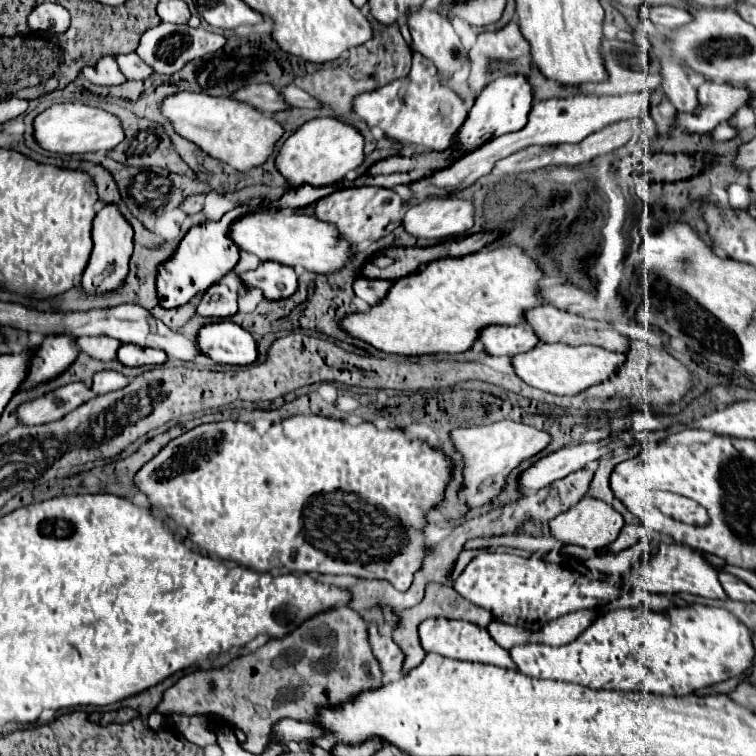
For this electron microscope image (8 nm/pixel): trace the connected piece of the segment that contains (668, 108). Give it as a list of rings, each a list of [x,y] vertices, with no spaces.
[[[662,99],[660,103],[652,105],[650,115],[658,127],[658,131],[662,135],[670,135],[672,133],[672,123],[674,123],[674,113],[676,109],[672,107],[672,103],[668,103],[668,99]]]

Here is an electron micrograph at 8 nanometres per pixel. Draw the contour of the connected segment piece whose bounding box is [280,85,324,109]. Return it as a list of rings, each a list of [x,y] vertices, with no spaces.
[[[286,85],[280,91],[282,91],[286,103],[290,103],[292,107],[306,107],[306,109],[322,109],[324,107],[324,103],[320,103],[320,99],[314,99],[312,95],[298,89],[296,85]]]

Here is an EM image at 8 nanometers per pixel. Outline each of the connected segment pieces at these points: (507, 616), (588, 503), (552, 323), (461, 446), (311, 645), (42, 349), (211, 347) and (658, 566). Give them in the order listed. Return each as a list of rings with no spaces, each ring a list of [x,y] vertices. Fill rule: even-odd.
[[[480,551],[456,577],[454,589],[474,605],[488,609],[496,621],[518,625],[526,631],[540,631],[548,621],[554,621],[570,611],[614,603],[618,599],[618,591],[622,591],[622,587],[618,587],[618,575],[598,573],[594,569],[578,573],[569,567],[550,563],[548,555],[542,553],[520,557],[484,551]],[[544,567],[548,567],[546,573]]]
[[[582,499],[572,511],[556,517],[556,523],[548,523],[552,535],[562,543],[580,545],[586,549],[602,549],[610,545],[624,521],[618,511],[598,499]]]
[[[540,305],[534,307],[530,311],[526,311],[524,315],[526,325],[532,327],[532,331],[538,335],[538,339],[542,343],[568,343],[568,345],[600,345],[606,347],[610,351],[628,351],[630,349],[630,339],[622,333],[618,333],[610,323],[606,321],[598,321],[598,319],[588,319],[588,317],[580,317],[576,313],[570,311],[562,311],[558,307],[552,305]]]
[[[504,421],[504,423],[492,423],[486,427],[466,427],[466,429],[454,429],[450,433],[450,441],[454,449],[462,455],[464,459],[464,469],[462,469],[462,489],[458,495],[464,497],[468,507],[482,505],[490,501],[504,485],[506,475],[522,461],[538,451],[542,451],[550,435],[544,431],[538,431],[536,427],[524,425],[524,423],[514,423],[514,421]]]
[[[334,607],[330,611],[322,611],[310,617],[286,637],[270,639],[254,653],[242,655],[224,667],[198,669],[184,675],[182,679],[178,679],[178,683],[174,683],[164,693],[162,701],[156,707],[156,713],[186,715],[186,717],[190,715],[218,717],[230,723],[232,727],[242,729],[248,737],[248,743],[262,743],[264,747],[264,739],[268,739],[268,733],[280,719],[290,717],[296,721],[312,721],[312,715],[316,715],[316,707],[324,707],[324,705],[330,707],[330,705],[342,703],[344,699],[350,699],[352,695],[356,695],[356,691],[364,691],[366,687],[378,687],[380,683],[382,683],[382,671],[368,647],[366,621],[360,617],[360,613],[348,607]]]
[[[48,335],[32,357],[30,375],[28,381],[22,383],[22,389],[34,387],[36,383],[50,381],[52,377],[60,375],[68,365],[72,365],[76,355],[78,351],[70,345],[68,335]]]
[[[218,321],[200,327],[194,343],[204,357],[216,363],[250,365],[258,357],[252,335],[232,321]]]
[[[660,543],[658,553],[644,559],[644,563],[634,569],[634,575],[630,575],[626,579],[626,583],[630,585],[630,589],[636,587],[636,585],[642,585],[650,593],[686,591],[686,593],[694,593],[694,595],[700,595],[700,597],[726,599],[726,593],[718,583],[718,573],[698,553],[694,553],[686,547],[680,547],[680,545],[672,545],[672,543]]]

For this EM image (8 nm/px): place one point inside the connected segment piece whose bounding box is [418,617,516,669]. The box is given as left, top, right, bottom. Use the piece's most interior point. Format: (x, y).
(456, 639)

